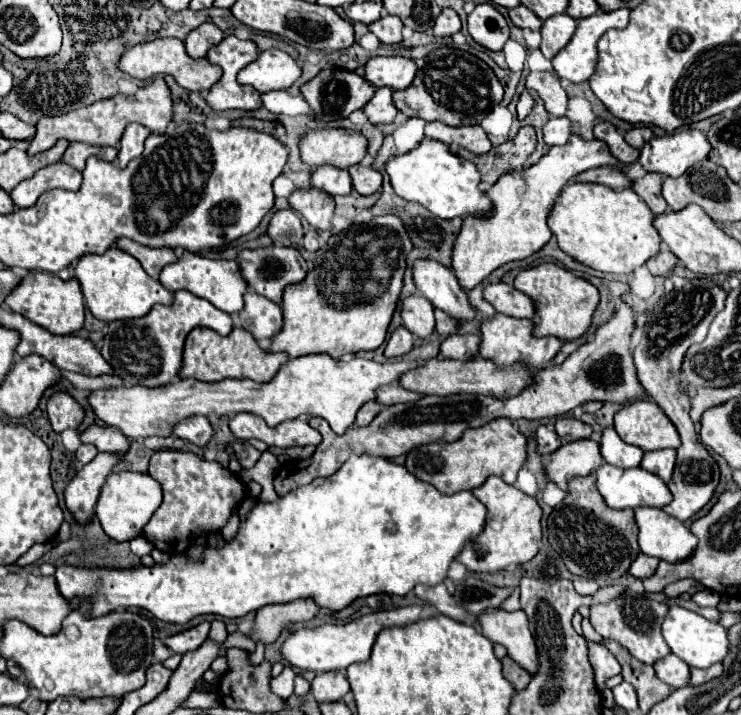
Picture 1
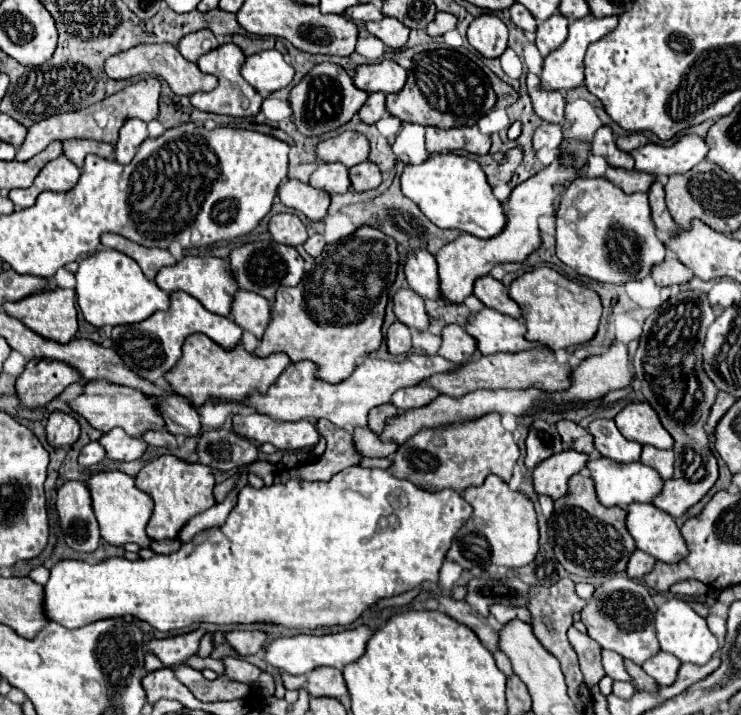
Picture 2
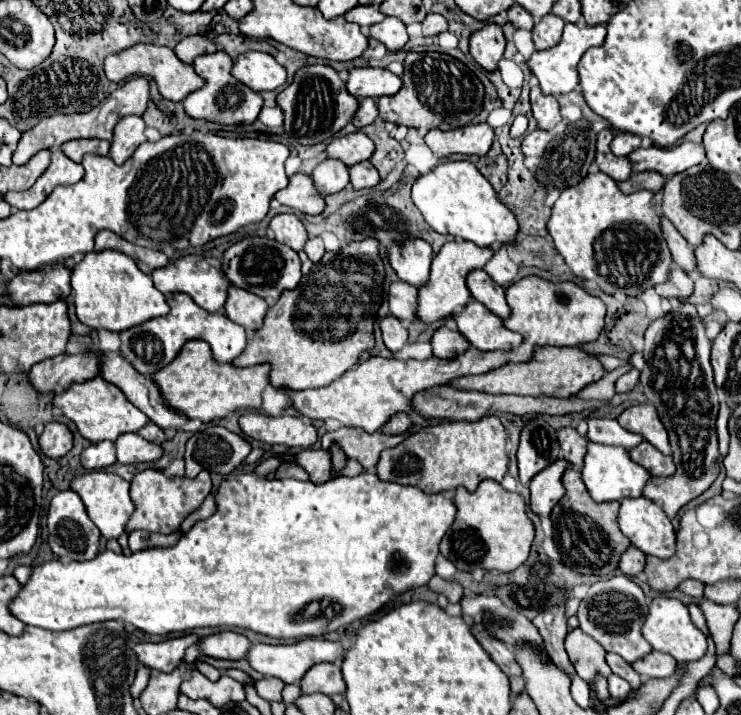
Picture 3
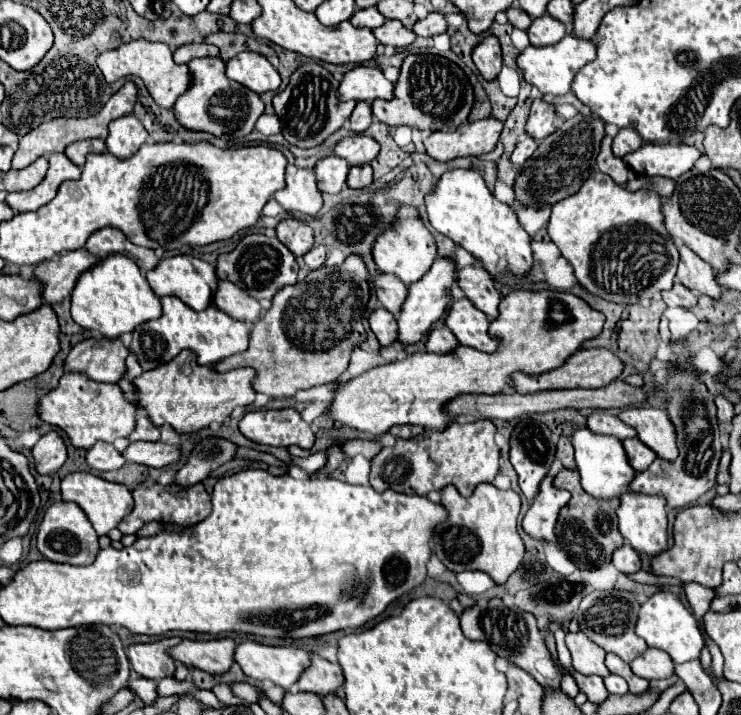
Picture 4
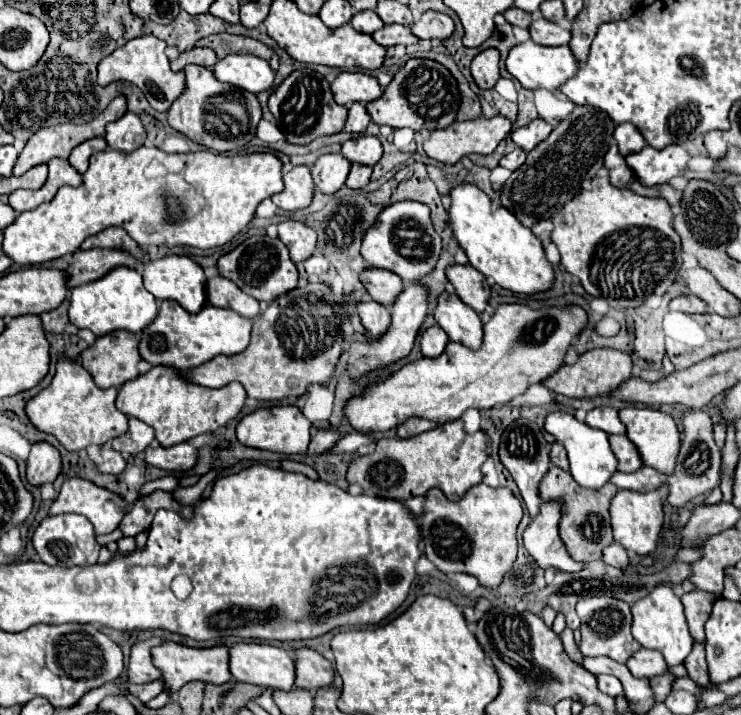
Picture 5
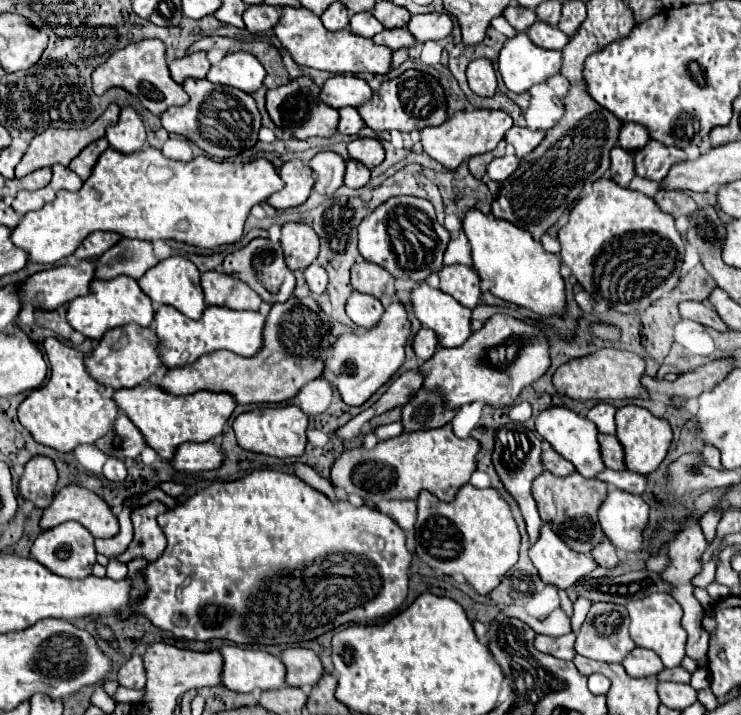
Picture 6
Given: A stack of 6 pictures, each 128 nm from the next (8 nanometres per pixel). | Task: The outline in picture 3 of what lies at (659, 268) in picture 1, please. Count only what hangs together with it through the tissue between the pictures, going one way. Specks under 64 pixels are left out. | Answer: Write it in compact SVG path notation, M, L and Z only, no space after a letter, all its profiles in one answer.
M672 268L668 282L658 284L654 288L662 298L676 298L676 300L686 300L694 292L694 282L686 272L680 272L680 268Z

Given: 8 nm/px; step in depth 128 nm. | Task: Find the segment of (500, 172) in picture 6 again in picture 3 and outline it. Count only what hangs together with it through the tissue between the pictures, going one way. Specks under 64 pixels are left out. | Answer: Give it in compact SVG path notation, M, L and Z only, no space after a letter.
M534 130L530 132L528 136L524 136L522 140L522 154L524 156L534 156L534 158L540 158L544 148L548 146L548 140L552 140L550 132L540 132L540 130Z

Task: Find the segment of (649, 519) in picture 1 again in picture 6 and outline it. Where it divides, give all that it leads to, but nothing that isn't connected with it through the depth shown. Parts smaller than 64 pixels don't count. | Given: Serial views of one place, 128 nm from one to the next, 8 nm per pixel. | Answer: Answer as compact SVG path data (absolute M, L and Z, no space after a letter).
M612 488L598 510L598 520L616 548L636 552L642 546L642 532L648 524L648 504L638 494Z

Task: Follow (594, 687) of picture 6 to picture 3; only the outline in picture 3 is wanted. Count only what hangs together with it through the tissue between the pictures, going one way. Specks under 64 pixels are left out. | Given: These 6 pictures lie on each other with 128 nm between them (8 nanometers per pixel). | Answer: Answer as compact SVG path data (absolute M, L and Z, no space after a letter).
M612 674L612 676L608 676L608 690L610 690L610 696L614 696L614 698L624 698L632 688L630 688L630 684L624 682L620 676Z

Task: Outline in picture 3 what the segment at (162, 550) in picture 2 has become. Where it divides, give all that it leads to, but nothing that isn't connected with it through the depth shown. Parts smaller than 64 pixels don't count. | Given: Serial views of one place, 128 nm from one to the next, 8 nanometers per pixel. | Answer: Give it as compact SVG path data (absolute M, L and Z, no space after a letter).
M130 532L128 536L128 546L132 552L144 550L144 548L154 548L154 546L172 546L182 534L152 534L152 532Z

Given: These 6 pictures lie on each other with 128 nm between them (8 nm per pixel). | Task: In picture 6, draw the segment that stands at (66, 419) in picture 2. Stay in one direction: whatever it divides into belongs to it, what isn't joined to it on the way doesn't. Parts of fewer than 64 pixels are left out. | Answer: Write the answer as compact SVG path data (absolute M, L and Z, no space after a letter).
M34 456L18 482L18 492L24 500L30 500L36 508L48 508L54 498L54 486L58 480L56 466L46 456Z

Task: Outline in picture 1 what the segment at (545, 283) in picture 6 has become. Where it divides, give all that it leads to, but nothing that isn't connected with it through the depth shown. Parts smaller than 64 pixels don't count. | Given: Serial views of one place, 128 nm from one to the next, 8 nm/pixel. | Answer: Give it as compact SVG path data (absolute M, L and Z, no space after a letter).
M424 138L422 144L404 154L390 158L386 164L386 172L390 176L390 182L394 186L394 192L410 202L420 202L424 208L428 208L434 216L442 220L452 218L468 218L468 216L490 216L492 214L492 200L478 188L480 184L480 172L478 168L454 156L446 144L440 144L438 140Z

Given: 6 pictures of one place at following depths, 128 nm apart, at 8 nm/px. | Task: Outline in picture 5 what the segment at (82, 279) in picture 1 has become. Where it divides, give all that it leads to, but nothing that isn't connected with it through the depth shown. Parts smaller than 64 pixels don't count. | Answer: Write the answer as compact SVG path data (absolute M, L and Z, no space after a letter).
M124 266L114 268L102 280L94 280L90 284L72 288L72 294L70 294L70 308L68 308L70 322L76 328L92 330L96 336L104 336L114 330L140 332L146 326L150 326L156 314L158 314L158 302L144 288L142 276L136 270L124 268Z

